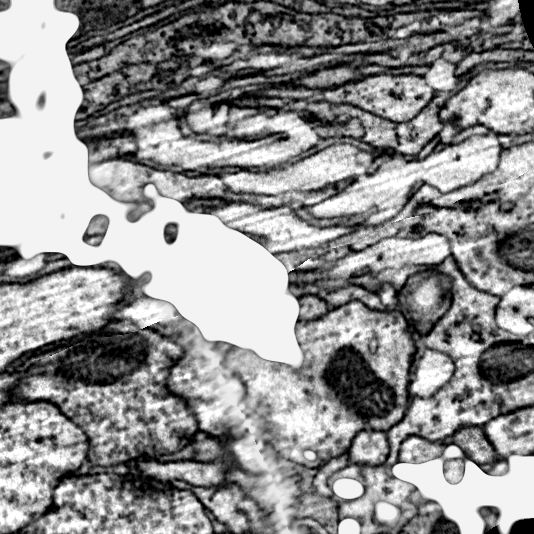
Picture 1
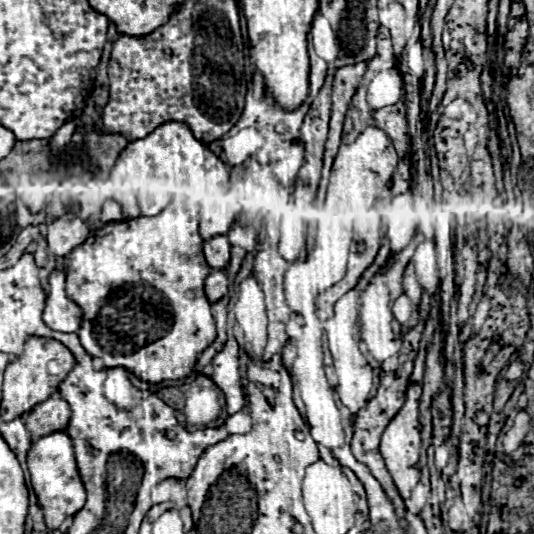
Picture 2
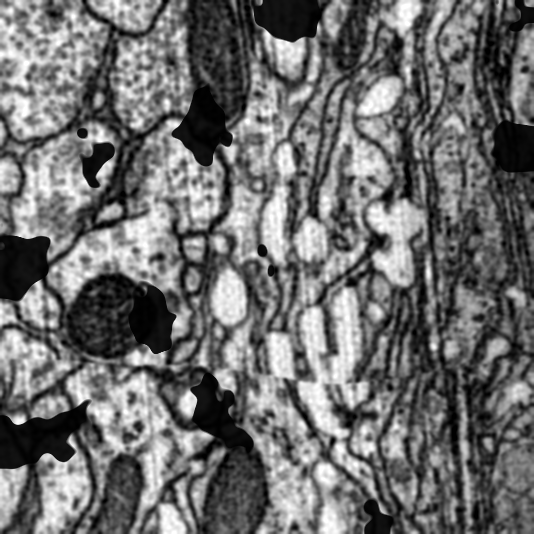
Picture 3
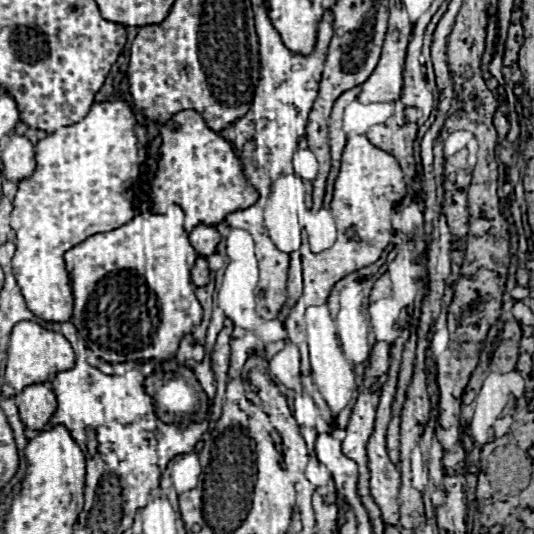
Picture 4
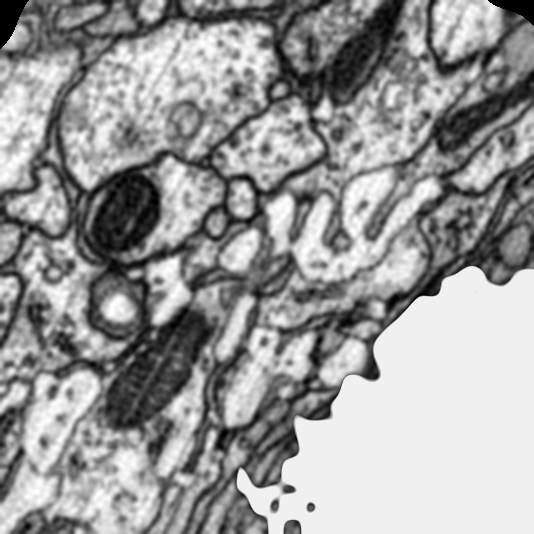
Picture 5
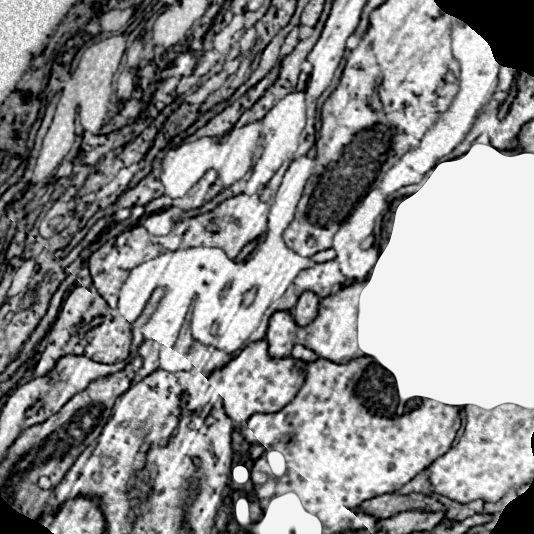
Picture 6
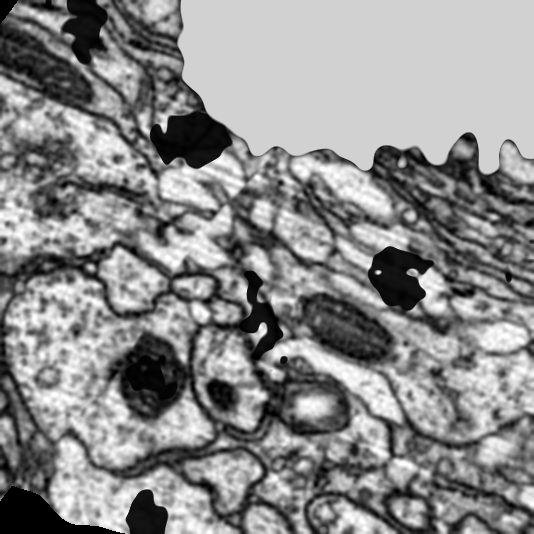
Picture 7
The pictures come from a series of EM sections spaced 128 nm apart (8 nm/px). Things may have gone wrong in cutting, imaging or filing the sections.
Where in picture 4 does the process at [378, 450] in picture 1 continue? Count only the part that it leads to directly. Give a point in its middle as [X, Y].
[86, 175]

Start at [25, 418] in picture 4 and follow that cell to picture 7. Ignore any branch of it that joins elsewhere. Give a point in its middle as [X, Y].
[267, 530]

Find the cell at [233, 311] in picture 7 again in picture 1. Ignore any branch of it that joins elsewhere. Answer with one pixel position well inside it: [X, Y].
[308, 306]

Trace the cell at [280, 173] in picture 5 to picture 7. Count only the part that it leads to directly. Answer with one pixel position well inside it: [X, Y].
[133, 285]

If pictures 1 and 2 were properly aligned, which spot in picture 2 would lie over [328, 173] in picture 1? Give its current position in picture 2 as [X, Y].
[348, 359]

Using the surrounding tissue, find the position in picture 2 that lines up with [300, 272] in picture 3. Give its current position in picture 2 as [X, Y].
[320, 271]

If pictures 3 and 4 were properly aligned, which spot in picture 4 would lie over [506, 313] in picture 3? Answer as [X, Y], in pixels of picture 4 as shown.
[517, 312]

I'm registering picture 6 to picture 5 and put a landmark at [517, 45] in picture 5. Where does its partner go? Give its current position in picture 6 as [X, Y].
[28, 499]

